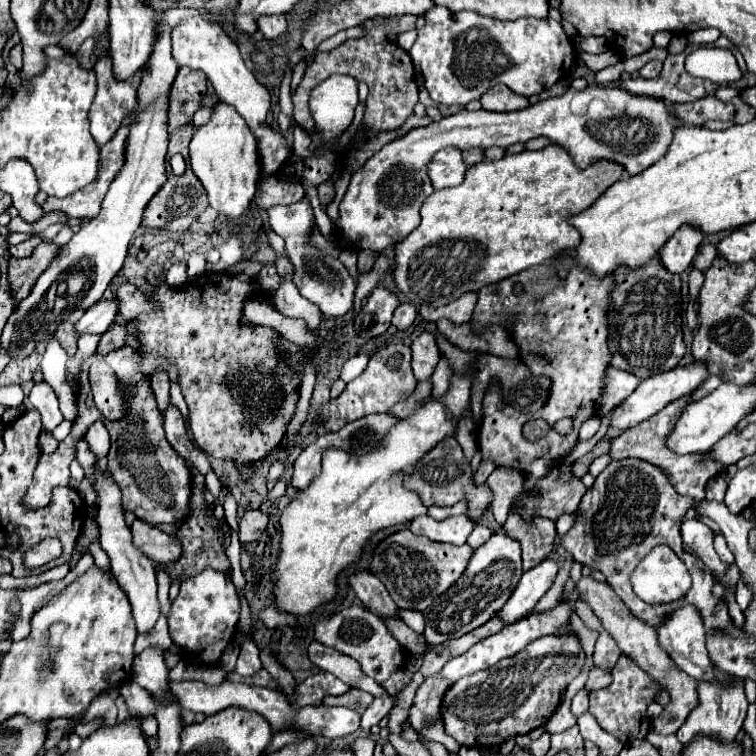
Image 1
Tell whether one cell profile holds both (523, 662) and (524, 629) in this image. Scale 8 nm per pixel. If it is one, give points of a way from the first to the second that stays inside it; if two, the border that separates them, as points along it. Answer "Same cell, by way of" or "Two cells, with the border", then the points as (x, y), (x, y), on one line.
Two cells, with the border (451, 684), (456, 683), (462, 677), (495, 667), (501, 660), (513, 657), (526, 649), (536, 639), (556, 633)

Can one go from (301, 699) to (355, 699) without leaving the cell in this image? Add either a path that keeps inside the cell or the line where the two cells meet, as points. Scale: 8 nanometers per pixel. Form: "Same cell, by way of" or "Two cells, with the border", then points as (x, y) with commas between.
Two cells, with the border (322, 703), (323, 698), (325, 696), (340, 696), (350, 691), (351, 688)

